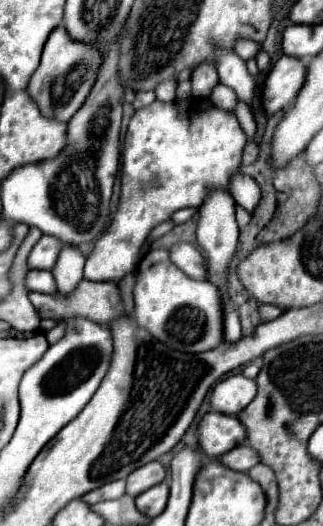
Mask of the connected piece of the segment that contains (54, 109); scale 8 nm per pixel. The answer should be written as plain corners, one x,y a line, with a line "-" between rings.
56,27
44,45
40,67
30,77
26,91
44,117
52,117
56,121
68,123
70,117
78,111
78,107
84,103
86,95
90,93
90,87
96,81
94,75
98,71
98,63
100,57
94,47
72,41
62,27

